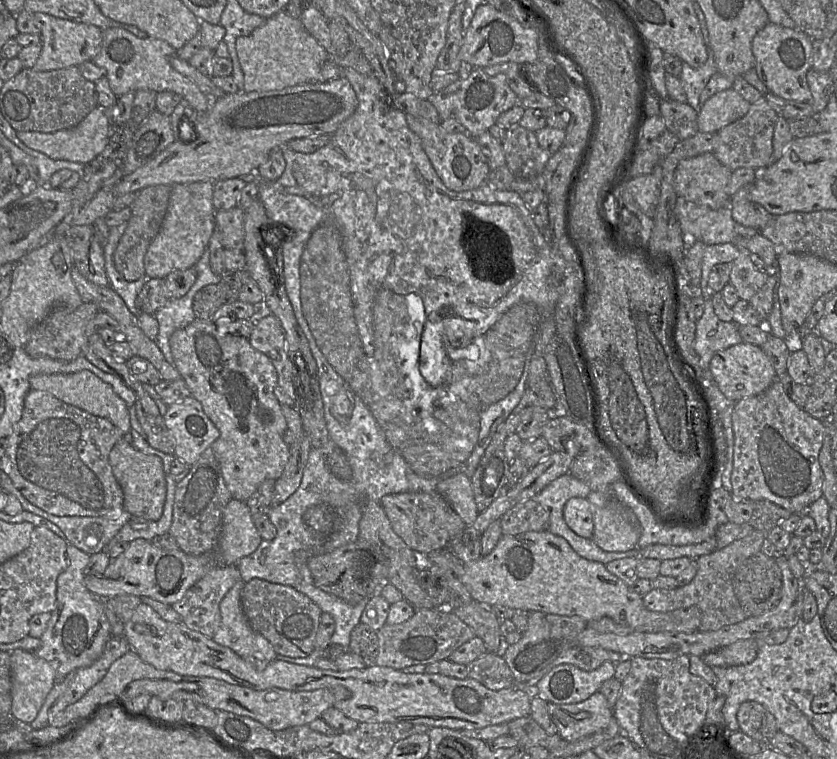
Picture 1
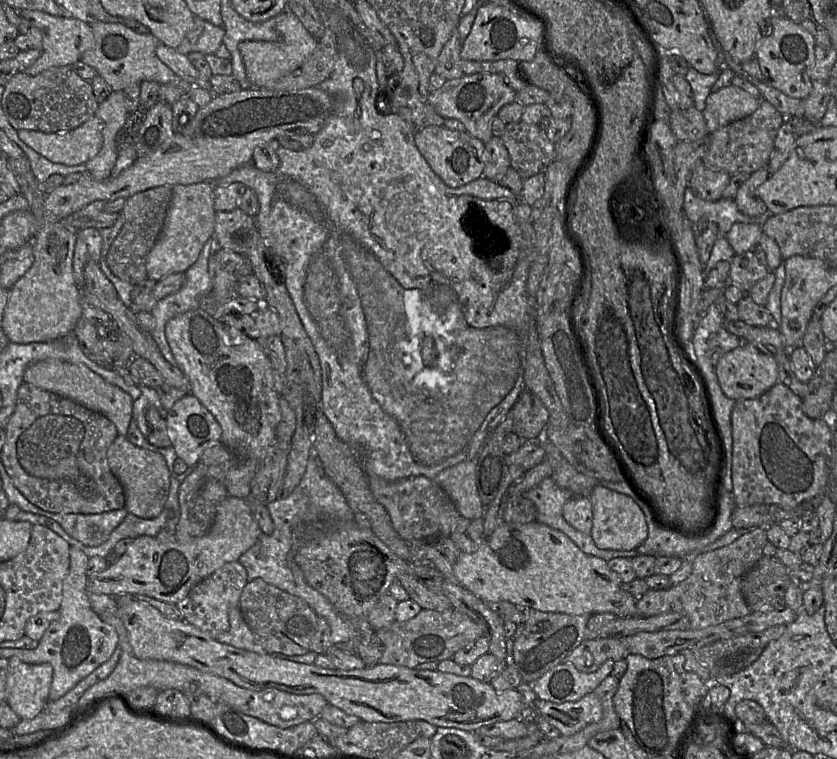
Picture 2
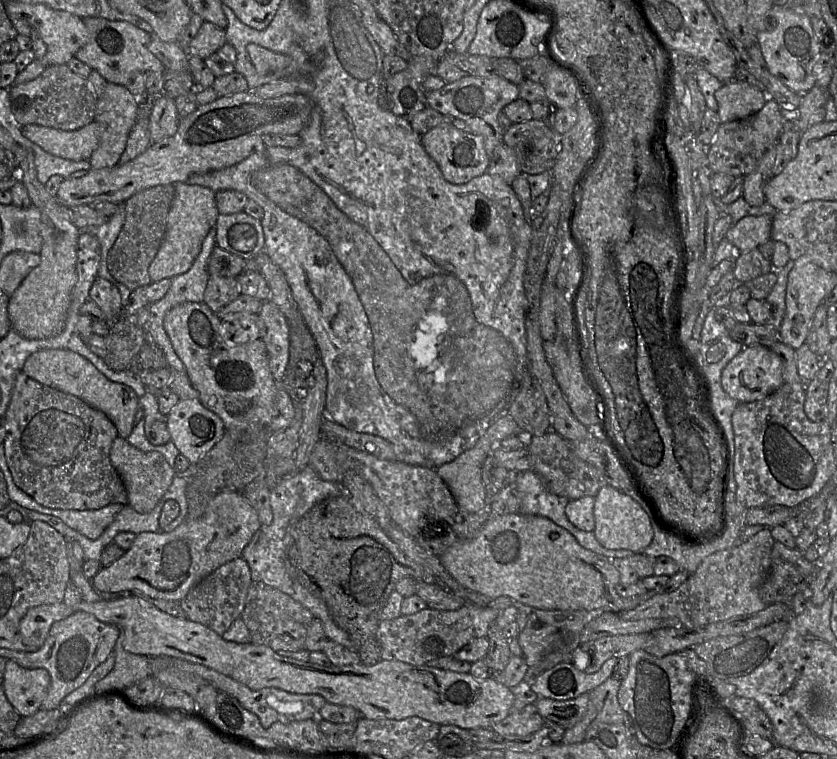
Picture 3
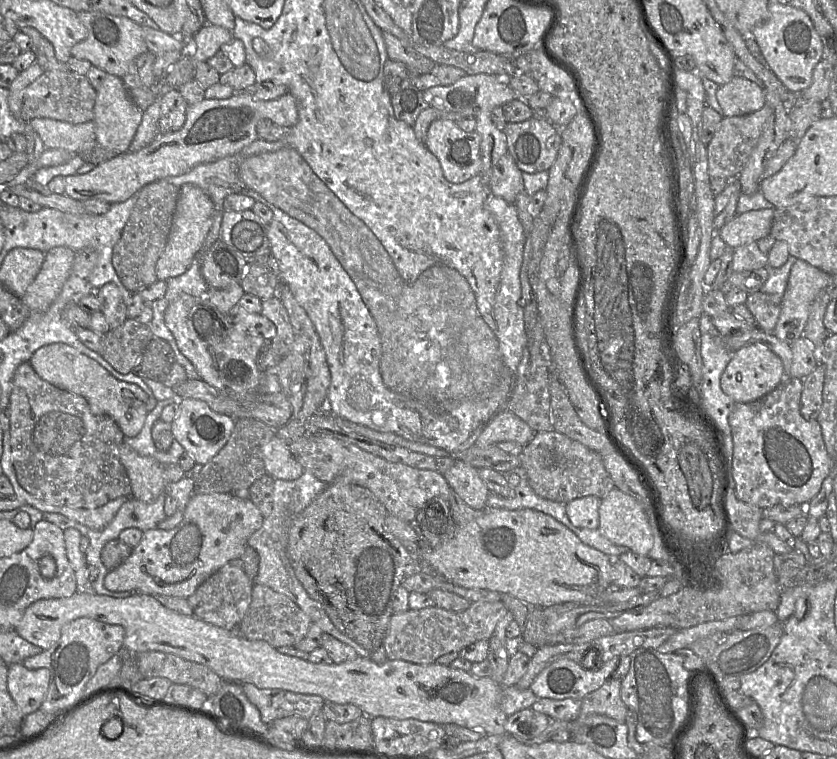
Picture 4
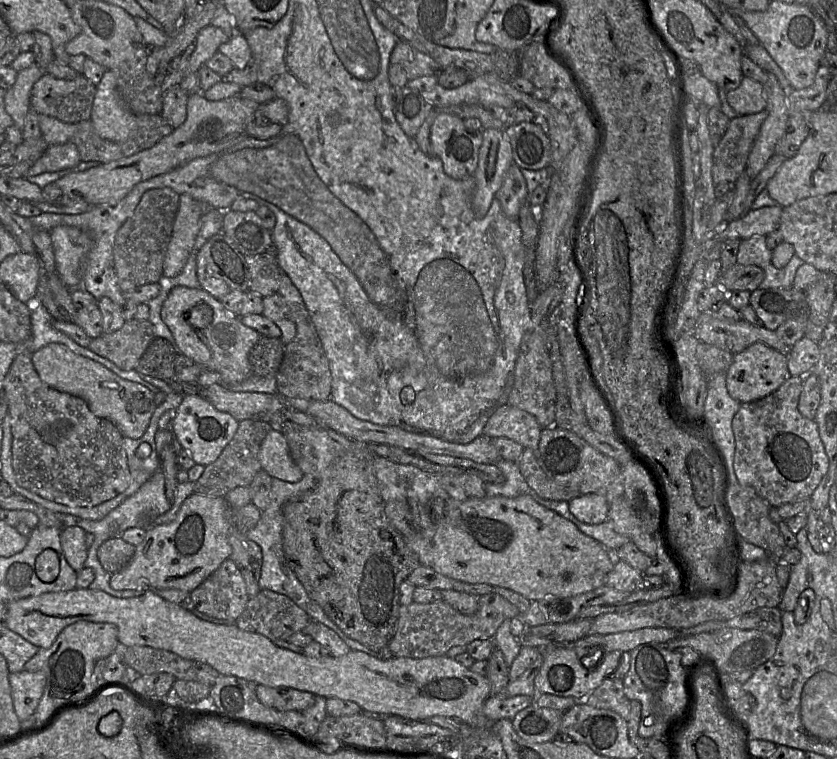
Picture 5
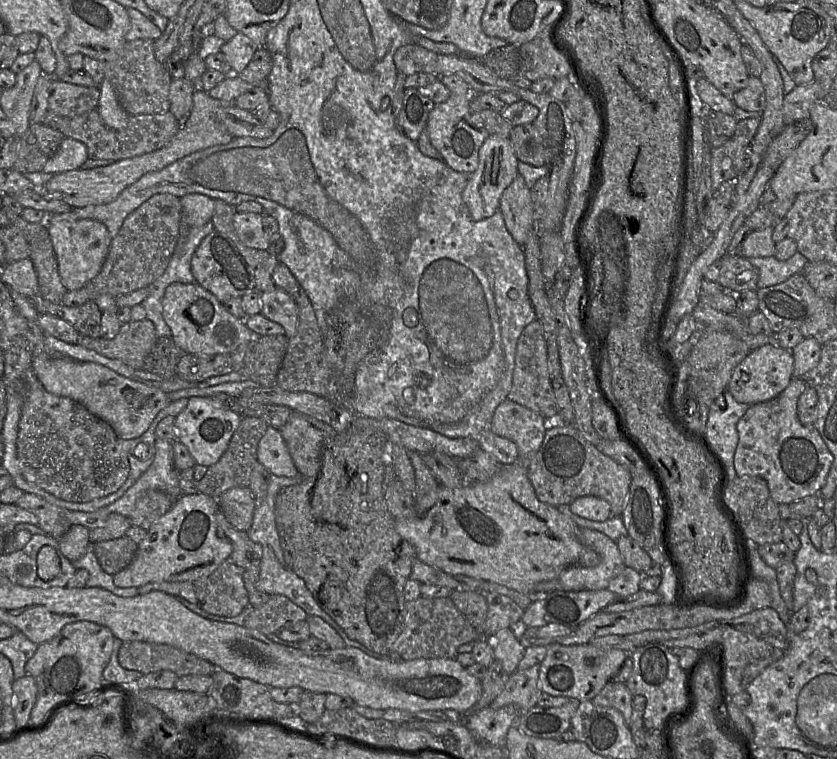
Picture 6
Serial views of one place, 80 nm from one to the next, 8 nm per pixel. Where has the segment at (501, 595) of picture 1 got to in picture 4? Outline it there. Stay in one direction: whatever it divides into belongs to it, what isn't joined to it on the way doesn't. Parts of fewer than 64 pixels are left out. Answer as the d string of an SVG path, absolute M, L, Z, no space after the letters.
M486 507L465 527L454 526L451 539L440 546L431 548L422 536L420 548L423 570L434 570L464 588L510 594L531 608L547 608L568 602L607 605L604 591L612 584L612 558L584 544L567 526L537 510Z

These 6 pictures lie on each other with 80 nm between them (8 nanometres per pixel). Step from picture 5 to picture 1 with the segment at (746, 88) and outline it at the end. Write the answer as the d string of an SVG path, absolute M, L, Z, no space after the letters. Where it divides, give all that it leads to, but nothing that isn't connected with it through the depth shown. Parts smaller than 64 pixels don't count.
M733 88L711 96L698 111L698 130L717 133L746 115L751 104Z

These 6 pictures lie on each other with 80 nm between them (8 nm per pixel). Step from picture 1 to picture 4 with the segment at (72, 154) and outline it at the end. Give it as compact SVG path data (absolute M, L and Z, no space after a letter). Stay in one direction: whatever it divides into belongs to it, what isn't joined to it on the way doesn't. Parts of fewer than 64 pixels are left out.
M50 118L29 121L31 128L41 138L45 149L64 149L76 155L89 152L96 145L93 121L71 124Z

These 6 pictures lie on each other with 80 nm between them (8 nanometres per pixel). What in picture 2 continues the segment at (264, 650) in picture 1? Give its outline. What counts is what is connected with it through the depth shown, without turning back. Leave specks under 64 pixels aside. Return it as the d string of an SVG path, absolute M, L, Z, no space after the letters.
M239 607L229 610L229 629L219 634L216 640L220 643L229 644L236 648L265 653L260 642L245 622Z

